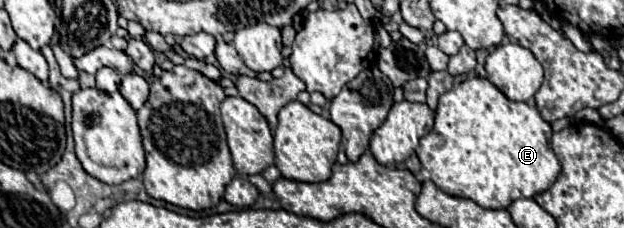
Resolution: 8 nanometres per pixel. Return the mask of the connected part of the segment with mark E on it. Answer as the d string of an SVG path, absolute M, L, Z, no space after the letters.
M469 75L461 85L453 87L449 93L445 93L445 95L439 97L439 107L437 107L437 111L435 111L435 127L433 127L433 131L431 131L429 135L425 135L425 137L421 139L419 149L417 149L417 157L419 157L421 165L431 173L431 181L433 181L441 191L445 191L445 193L449 193L449 195L455 195L455 197L467 197L467 199L471 199L471 201L475 201L477 205L487 207L487 209L507 209L507 207L509 207L513 201L517 201L517 199L535 197L535 195L543 193L545 189L549 189L549 187L555 183L557 175L561 173L561 163L559 163L557 155L555 155L553 149L551 149L551 125L549 125L547 121L543 121L541 113L537 111L537 107L533 107L533 105L529 105L529 103L509 101L489 79L481 79L481 77L477 77L477 75Z

